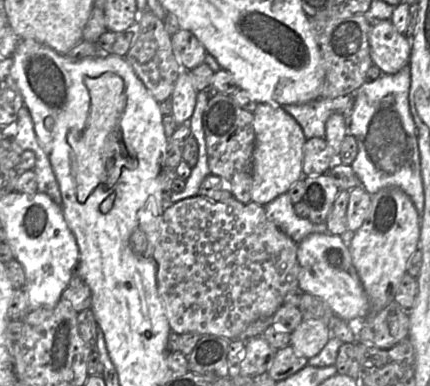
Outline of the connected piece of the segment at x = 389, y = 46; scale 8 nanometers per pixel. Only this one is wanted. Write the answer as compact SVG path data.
M380 20L372 25L369 46L373 64L384 74L396 74L409 64L411 40L399 33L390 20Z

